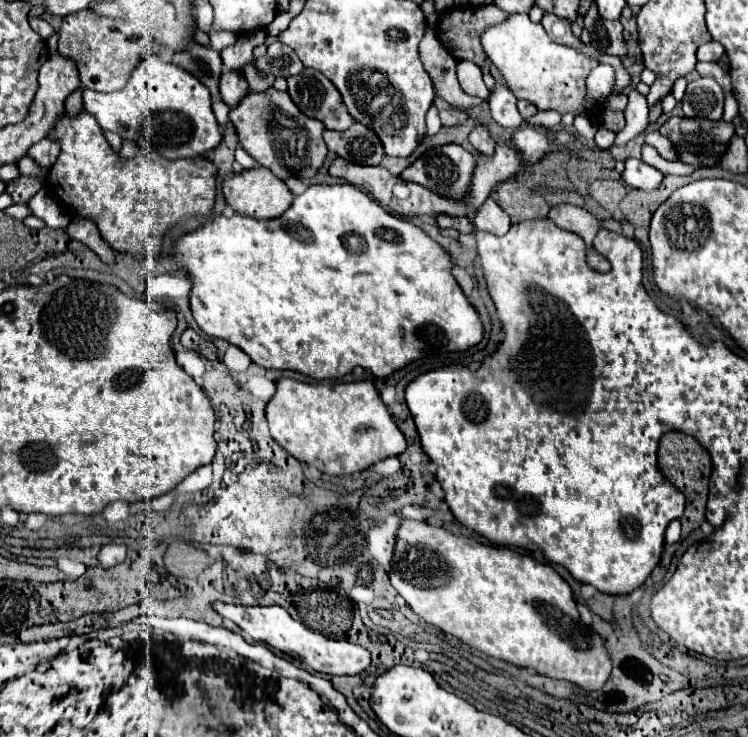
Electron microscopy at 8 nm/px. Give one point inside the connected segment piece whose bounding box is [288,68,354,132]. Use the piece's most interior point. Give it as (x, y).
(312, 92)

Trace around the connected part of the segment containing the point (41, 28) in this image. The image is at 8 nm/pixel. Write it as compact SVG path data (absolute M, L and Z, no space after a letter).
M34 16L34 18L30 18L30 26L38 32L38 34L42 34L44 38L50 38L50 34L54 34L56 30L44 20L44 18L40 18L40 16Z

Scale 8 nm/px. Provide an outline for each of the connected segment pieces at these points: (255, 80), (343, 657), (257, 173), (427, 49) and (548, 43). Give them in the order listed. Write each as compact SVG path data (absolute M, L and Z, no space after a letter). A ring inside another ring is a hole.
M254 62L248 63L248 66L244 66L242 73L249 84L250 90L253 92L263 92L267 90L273 85L275 80L275 77L272 75L265 78L261 77L256 71L256 68L254 68ZM250 70L252 70L252 74L250 74Z
M214 602L214 608L224 618L236 622L252 640L266 642L268 646L272 646L288 656L296 656L308 668L312 668L316 672L330 674L330 676L344 676L344 674L352 676L352 674L364 672L372 664L372 654L366 648L362 648L358 644L350 644L346 640L330 640L330 638L322 636L320 632L314 632L314 630L302 626L300 622L296 622L282 606L234 606L234 604Z
M258 166L258 168L250 168L250 170L242 170L240 174L232 174L224 180L222 184L222 192L226 198L226 204L244 216L252 216L252 218L276 218L282 216L286 212L286 208L290 206L290 202L294 200L292 192L286 188L286 184L276 178L270 170Z
M432 30L426 32L420 44L420 58L434 82L438 96L444 98L448 104L456 108L470 108L470 106L480 106L484 102L480 98L464 94L464 90L456 80L456 60L446 52L446 48L440 44L440 40Z
M510 14L504 22L486 28L480 40L486 56L502 72L506 84L514 90L516 98L536 104L538 110L558 110L562 114L578 112L596 116L598 108L584 110L584 80L598 62L570 46L562 46L550 40L546 30L540 24L534 24L528 14Z

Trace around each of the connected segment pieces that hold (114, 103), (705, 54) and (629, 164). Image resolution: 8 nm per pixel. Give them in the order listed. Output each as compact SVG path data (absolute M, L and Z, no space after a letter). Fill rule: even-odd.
M146 56L132 72L128 84L118 92L104 94L96 90L84 90L84 108L96 116L102 130L116 132L120 134L122 140L130 140L142 150L152 148L168 160L202 156L204 152L216 148L222 142L222 128L212 114L210 92L206 90L206 86L198 82L194 76L190 76L186 70L182 70L180 66L174 66L172 62L166 62L158 56Z
M710 40L698 48L698 60L700 62L718 62L722 58L722 54L724 54L722 44L714 42L714 40Z
M628 158L626 160L626 170L622 174L622 180L630 186L630 188L638 188L638 190L654 190L660 186L664 174L652 166L648 166L646 162L638 160L638 158Z

